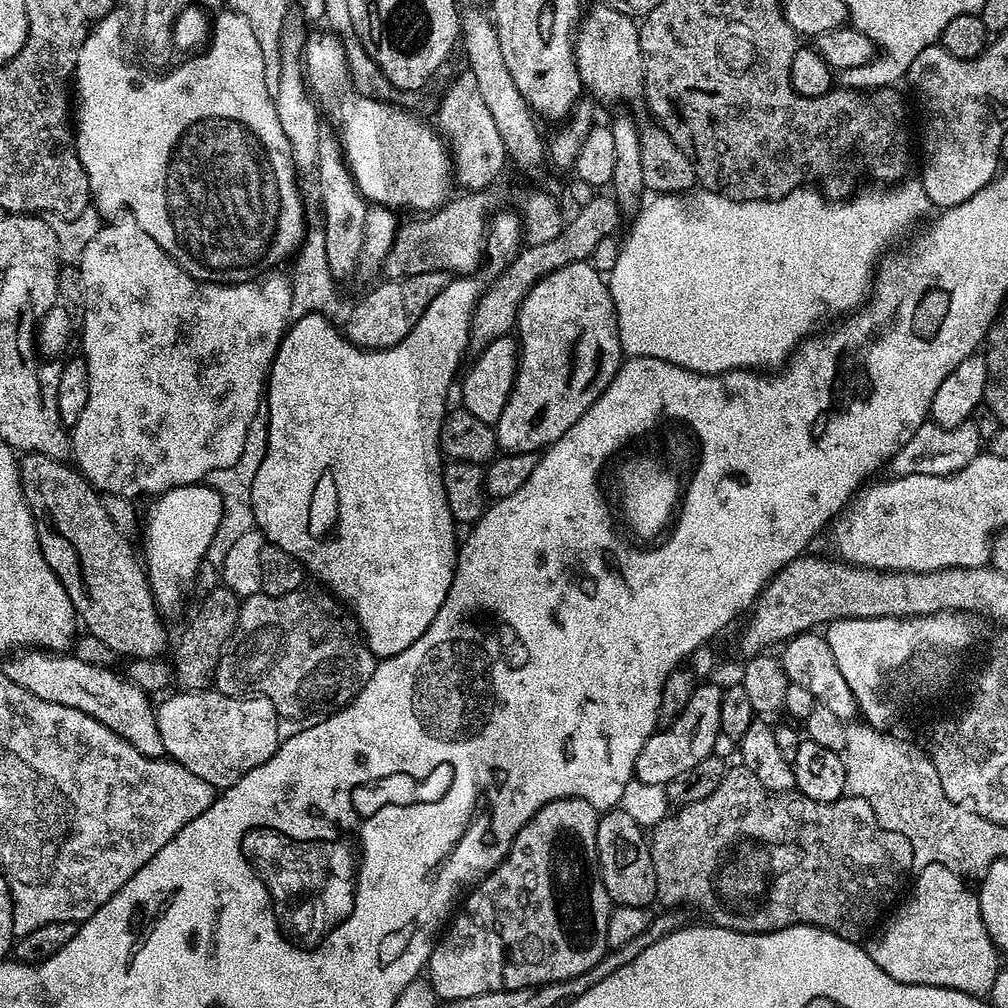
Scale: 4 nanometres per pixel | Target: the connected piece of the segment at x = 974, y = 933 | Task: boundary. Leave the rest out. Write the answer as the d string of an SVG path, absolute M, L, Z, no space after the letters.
M926 864L919 871L915 873L916 885L906 904L893 914L892 921L884 929L879 929L880 937L872 945L867 945L870 958L874 958L876 965L898 982L949 988L962 994L987 997L994 986L994 978L1001 975L1002 956L986 934L976 892L968 889L961 877L955 876L941 864Z

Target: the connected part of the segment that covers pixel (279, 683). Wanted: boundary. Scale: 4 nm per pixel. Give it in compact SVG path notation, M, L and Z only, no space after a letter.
M305 586L294 590L290 594L282 594L281 596L267 596L265 592L261 591L252 597L246 597L242 600L238 622L234 626L232 637L228 639L228 644L225 646L224 652L221 654L220 661L218 662L218 670L216 671L216 679L214 681L215 691L227 696L247 696L249 694L264 696L274 706L277 716L283 718L285 721L304 720L300 722L308 722L313 718L323 718L337 712L339 708L346 707L360 693L362 686L366 686L366 682L370 682L370 674L374 674L378 663L377 657L372 655L372 651L365 644L364 637L351 611L341 601L337 600L335 596L321 590L319 587L316 588Z

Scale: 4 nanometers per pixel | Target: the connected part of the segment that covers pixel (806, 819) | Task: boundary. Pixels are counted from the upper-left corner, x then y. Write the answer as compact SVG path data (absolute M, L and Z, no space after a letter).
M743 766L729 767L725 771L722 782L702 802L685 804L677 807L673 816L660 820L656 829L650 832L650 847L654 862L654 878L656 879L656 900L668 908L693 908L705 916L717 928L732 928L735 932L777 932L783 928L792 928L796 924L808 924L812 928L821 928L827 932L838 934L853 942L863 941L863 936L877 927L876 919L884 912L884 907L895 898L914 868L912 847L907 835L895 827L883 828L874 818L874 810L870 810L870 802L866 798L847 794L834 802L814 802L814 798L806 798L798 791L771 792L750 774Z

